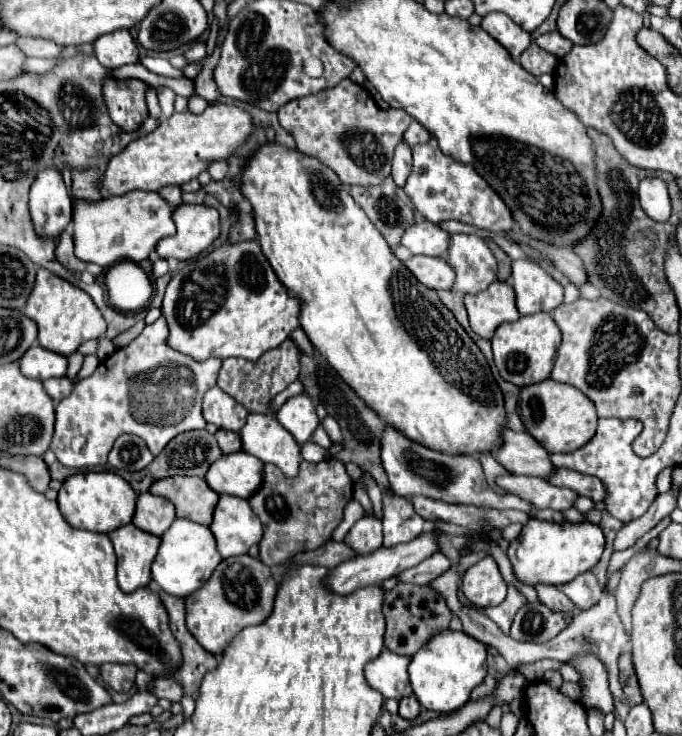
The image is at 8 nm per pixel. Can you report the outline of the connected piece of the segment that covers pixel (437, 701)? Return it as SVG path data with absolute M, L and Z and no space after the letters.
M452 629L434 635L422 649L412 655L408 665L410 683L416 699L422 707L438 713L460 709L468 701L470 691L484 681L486 671L486 645L468 637L462 631Z

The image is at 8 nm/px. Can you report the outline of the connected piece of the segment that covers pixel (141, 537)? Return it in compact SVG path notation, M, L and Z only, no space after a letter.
M132 523L122 525L108 535L114 543L114 551L118 557L118 585L120 585L120 589L134 591L138 587L146 587L150 583L150 565L152 565L156 551L160 547L160 537L156 537L152 533L144 533L144 531L136 529Z

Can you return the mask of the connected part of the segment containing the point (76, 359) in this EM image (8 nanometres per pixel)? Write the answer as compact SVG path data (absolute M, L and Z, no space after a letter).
M72 353L70 357L68 357L68 371L66 371L66 377L70 379L70 381L74 381L76 379L76 375L78 375L78 371L80 371L80 367L82 367L82 355L80 353Z

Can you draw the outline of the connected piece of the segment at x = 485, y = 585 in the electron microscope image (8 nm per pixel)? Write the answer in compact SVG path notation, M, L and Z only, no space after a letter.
M484 557L472 565L462 577L462 591L474 605L486 609L500 605L506 599L506 581L492 557Z

